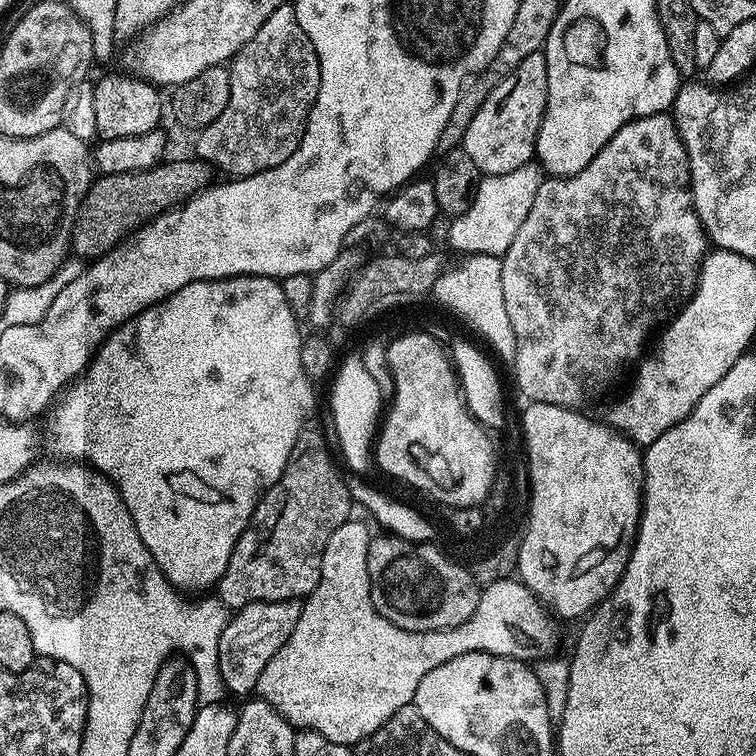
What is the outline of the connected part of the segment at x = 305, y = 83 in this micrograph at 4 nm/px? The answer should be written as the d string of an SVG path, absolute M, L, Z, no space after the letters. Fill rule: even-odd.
M291 3L278 6L262 22L262 30L232 57L228 77L230 102L226 102L226 110L210 126L195 133L195 155L228 168L236 178L252 176L286 162L302 142L308 115L320 89L318 54L302 26L298 26Z

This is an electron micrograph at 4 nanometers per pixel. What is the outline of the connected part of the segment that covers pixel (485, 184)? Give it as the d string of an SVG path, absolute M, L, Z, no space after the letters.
M536 162L518 166L518 170L510 170L510 174L484 176L476 187L470 210L452 220L447 247L458 248L466 252L464 254L503 257L510 242L514 242L514 234L518 234L518 226L526 222L530 206L534 206L541 179L542 169Z

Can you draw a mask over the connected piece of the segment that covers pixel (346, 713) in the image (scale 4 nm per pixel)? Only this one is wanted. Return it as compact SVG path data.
M349 518L345 524L338 526L338 530L334 530L334 534L330 534L330 542L326 542L326 550L322 554L322 574L318 578L318 586L303 601L304 609L298 618L298 626L294 626L294 634L290 634L290 638L286 638L286 642L282 646L282 650L278 650L278 654L274 654L274 658L270 658L270 662L266 662L266 670L262 670L262 674L256 683L255 695L261 700L265 700L278 714L282 714L282 718L286 718L289 724L297 730L311 730L322 734L330 742L338 742L339 744L347 744L355 746L361 740L366 739L370 734L374 734L374 730L378 730L378 726L382 726L382 722L386 722L386 718L390 718L390 714L394 714L394 710L398 710L402 706L413 703L416 699L416 691L418 690L418 682L422 682L422 678L426 674L430 674L430 670L434 670L438 666L442 666L442 662L450 662L450 658L458 658L458 654L466 654L467 652L489 652L495 656L509 656L515 660L523 660L525 662L536 662L541 657L548 658L553 655L552 652L556 648L556 643L560 640L560 632L556 629L553 613L533 594L519 579L507 578L505 580L495 581L488 590L481 596L478 602L478 608L470 614L470 618L466 622L462 622L453 628L443 628L437 632L411 632L405 628L394 626L394 622L390 622L386 618L382 618L382 614L378 614L378 610L372 601L370 594L370 574L368 573L368 547L372 541L372 536L368 528L362 521L357 518Z

